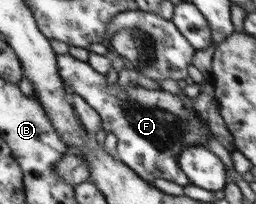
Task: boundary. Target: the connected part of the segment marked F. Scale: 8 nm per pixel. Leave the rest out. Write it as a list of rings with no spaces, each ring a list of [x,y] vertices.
[[[69,53],[56,54],[56,68],[64,84],[72,87],[99,113],[102,129],[116,135],[114,154],[118,160],[149,183],[154,179],[166,179],[182,187],[190,184],[178,165],[180,152],[190,145],[206,145],[208,139],[214,137],[208,121],[194,109],[194,100],[181,99],[162,88],[149,90],[141,85],[121,87],[119,83],[109,84],[106,76],[100,76],[87,62]]]

